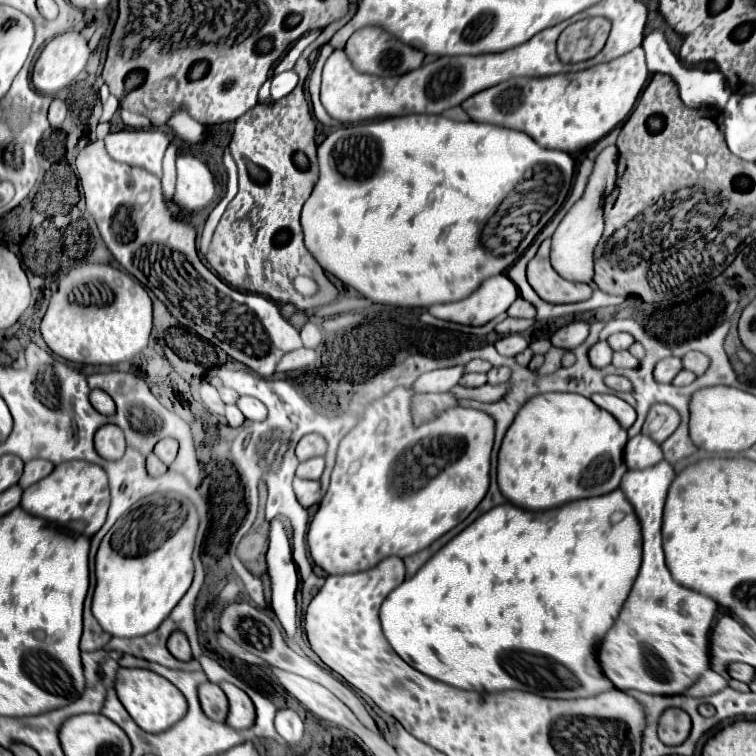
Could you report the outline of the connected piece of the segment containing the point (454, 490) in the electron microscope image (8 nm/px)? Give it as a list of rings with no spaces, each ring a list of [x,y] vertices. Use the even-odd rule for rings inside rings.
[[[396,386],[392,392],[388,392],[386,396],[374,400],[372,404],[368,404],[368,408],[364,410],[364,416],[360,418],[360,422],[342,438],[340,446],[338,446],[338,454],[336,454],[336,466],[332,470],[332,478],[330,478],[330,486],[316,510],[316,514],[310,520],[308,526],[308,550],[310,556],[314,560],[316,566],[320,566],[326,574],[350,574],[350,572],[362,572],[368,568],[374,568],[382,558],[386,556],[398,556],[398,558],[406,558],[410,554],[416,554],[420,550],[424,550],[426,546],[430,546],[436,538],[440,538],[442,534],[446,534],[448,530],[452,530],[460,520],[464,520],[484,498],[486,490],[488,490],[488,480],[490,480],[490,452],[492,452],[492,444],[494,444],[494,432],[496,432],[496,422],[492,422],[492,416],[484,414],[482,410],[476,408],[462,408],[462,406],[452,406],[448,410],[444,410],[442,414],[438,414],[434,420],[428,420],[424,424],[420,424],[418,428],[412,426],[412,414],[410,414],[410,406],[412,406],[412,398],[418,392],[412,386]],[[422,468],[442,468],[434,478],[430,478],[424,486],[422,486]]]

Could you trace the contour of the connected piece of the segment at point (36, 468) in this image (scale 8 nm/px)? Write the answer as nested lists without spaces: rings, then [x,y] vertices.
[[[30,460],[30,462],[26,462],[24,474],[22,474],[22,478],[20,478],[18,484],[20,484],[22,490],[26,490],[26,488],[32,486],[34,482],[46,478],[52,470],[54,470],[54,464],[48,462],[48,460]]]

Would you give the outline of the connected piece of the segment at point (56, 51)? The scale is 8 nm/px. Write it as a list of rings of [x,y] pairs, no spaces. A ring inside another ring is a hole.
[[[80,32],[60,34],[44,46],[36,60],[32,84],[40,94],[54,96],[74,82],[74,78],[84,70],[88,58],[90,48]]]

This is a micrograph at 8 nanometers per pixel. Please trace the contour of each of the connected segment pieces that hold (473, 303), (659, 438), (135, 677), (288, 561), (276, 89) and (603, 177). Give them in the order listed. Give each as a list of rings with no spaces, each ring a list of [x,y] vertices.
[[[498,274],[482,282],[482,286],[468,298],[460,302],[434,304],[428,308],[428,312],[440,320],[482,326],[488,320],[496,318],[498,314],[506,312],[516,298],[518,288],[514,286],[514,282],[508,276]]]
[[[652,404],[646,422],[642,426],[642,434],[662,444],[678,428],[678,424],[680,424],[680,414],[676,408],[668,404]]]
[[[120,668],[116,676],[116,694],[122,706],[126,706],[130,718],[150,734],[158,734],[174,726],[184,714],[186,714],[186,700],[184,696],[162,676],[150,672],[150,670],[140,670],[140,668]]]
[[[278,518],[268,522],[268,550],[266,550],[266,574],[270,578],[270,610],[274,612],[276,620],[284,628],[284,634],[288,640],[292,640],[296,632],[296,588],[298,588],[298,574],[292,560],[292,550],[288,536],[284,532],[284,526]]]
[[[286,70],[286,72],[278,74],[278,76],[274,76],[272,78],[272,90],[270,90],[272,98],[274,100],[284,98],[288,92],[294,90],[296,84],[298,84],[298,80],[296,80],[296,72],[294,70]]]
[[[602,150],[600,156],[594,162],[594,172],[590,176],[590,182],[586,186],[584,196],[568,210],[560,226],[556,228],[552,236],[552,250],[550,250],[550,262],[554,270],[572,282],[592,282],[594,274],[594,248],[600,242],[600,236],[604,234],[604,220],[602,220],[602,204],[604,198],[614,188],[616,180],[616,162],[618,162],[618,150]]]

